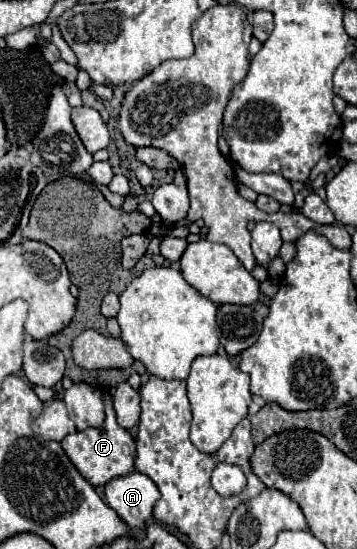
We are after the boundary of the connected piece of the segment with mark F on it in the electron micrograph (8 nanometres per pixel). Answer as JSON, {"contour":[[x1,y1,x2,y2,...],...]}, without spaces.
{"contour":[[109,393,103,395,103,403,105,403,105,423,101,427,89,427,85,431,71,433,61,441,71,463,79,469,79,473,93,487,105,485,107,481,111,481,115,477,131,473,133,461,135,461,135,439,131,437,131,433,127,429,119,427,117,417,115,417,115,409,113,409,113,397]]}

